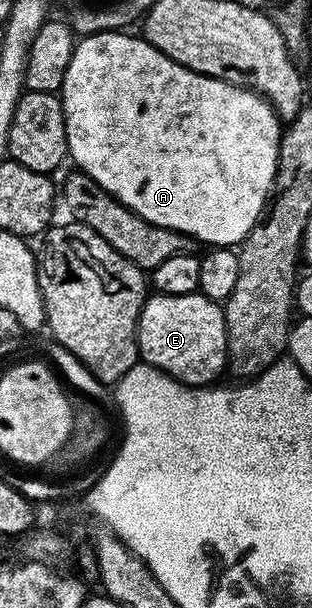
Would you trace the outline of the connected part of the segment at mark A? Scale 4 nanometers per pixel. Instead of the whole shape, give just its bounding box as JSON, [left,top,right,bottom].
[60,29,283,248]

